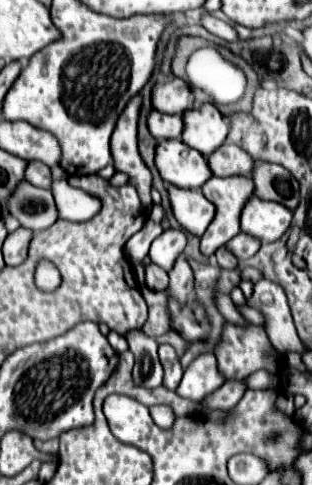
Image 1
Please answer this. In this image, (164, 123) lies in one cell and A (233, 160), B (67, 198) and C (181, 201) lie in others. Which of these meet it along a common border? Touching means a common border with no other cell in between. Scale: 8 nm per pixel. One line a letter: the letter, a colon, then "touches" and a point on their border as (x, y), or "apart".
A: apart
B: apart
C: apart

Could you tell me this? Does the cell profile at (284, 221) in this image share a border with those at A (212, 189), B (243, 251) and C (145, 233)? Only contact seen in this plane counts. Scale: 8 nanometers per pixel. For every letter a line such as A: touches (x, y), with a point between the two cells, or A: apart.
A: touches (242, 210)
B: touches (251, 236)
C: apart

